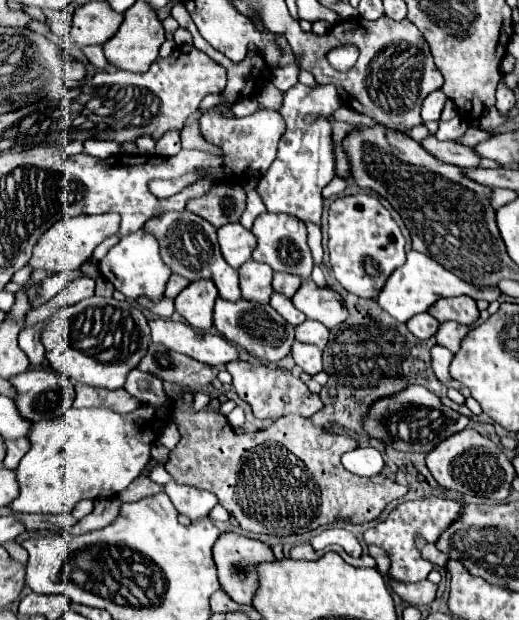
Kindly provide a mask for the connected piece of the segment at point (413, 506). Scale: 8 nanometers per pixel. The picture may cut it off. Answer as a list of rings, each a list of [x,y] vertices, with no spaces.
[[[434,494],[418,498],[418,500],[402,502],[388,514],[388,518],[384,522],[378,522],[376,526],[372,526],[364,532],[364,542],[376,544],[388,552],[388,558],[390,558],[388,576],[390,576],[390,580],[394,580],[394,582],[420,582],[420,580],[426,580],[428,572],[434,566],[420,556],[420,552],[414,546],[414,536],[422,534],[428,542],[436,542],[440,532],[450,522],[454,522],[458,518],[460,510],[462,510],[460,502],[446,500],[446,498],[440,498]]]

